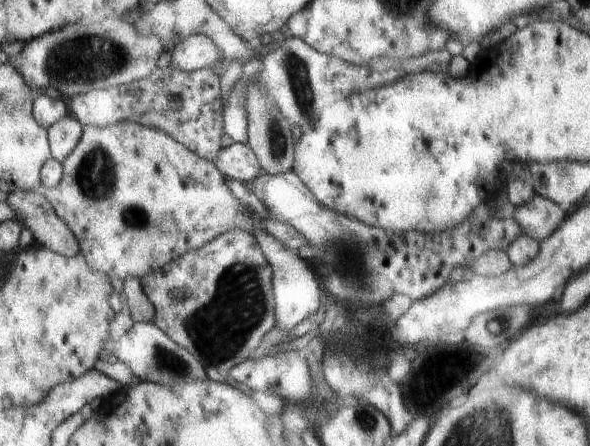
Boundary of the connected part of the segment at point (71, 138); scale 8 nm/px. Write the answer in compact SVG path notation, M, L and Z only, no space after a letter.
M67 115L47 129L50 152L60 164L79 143L82 129L83 126L76 119Z

